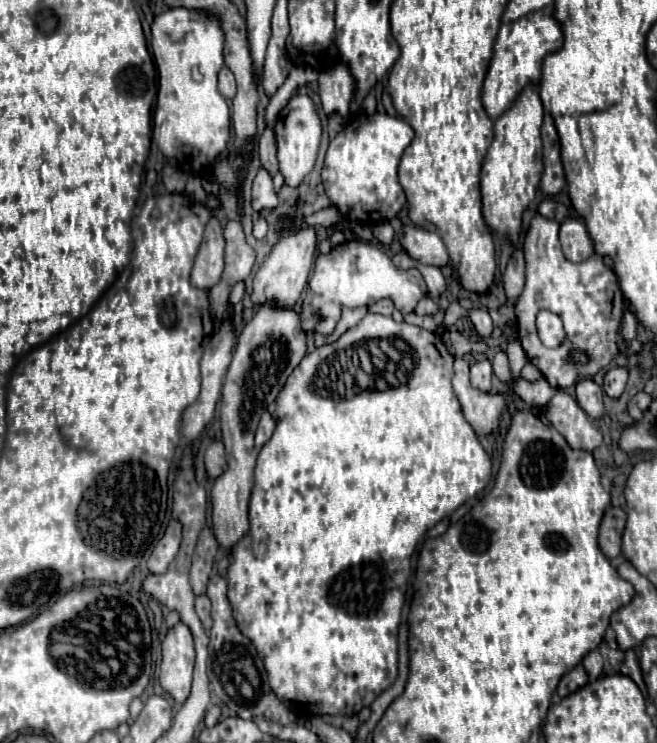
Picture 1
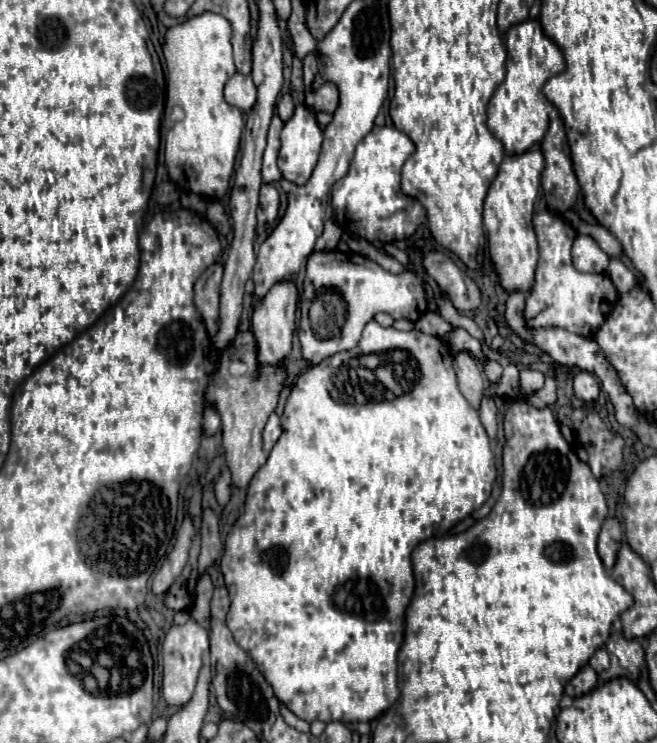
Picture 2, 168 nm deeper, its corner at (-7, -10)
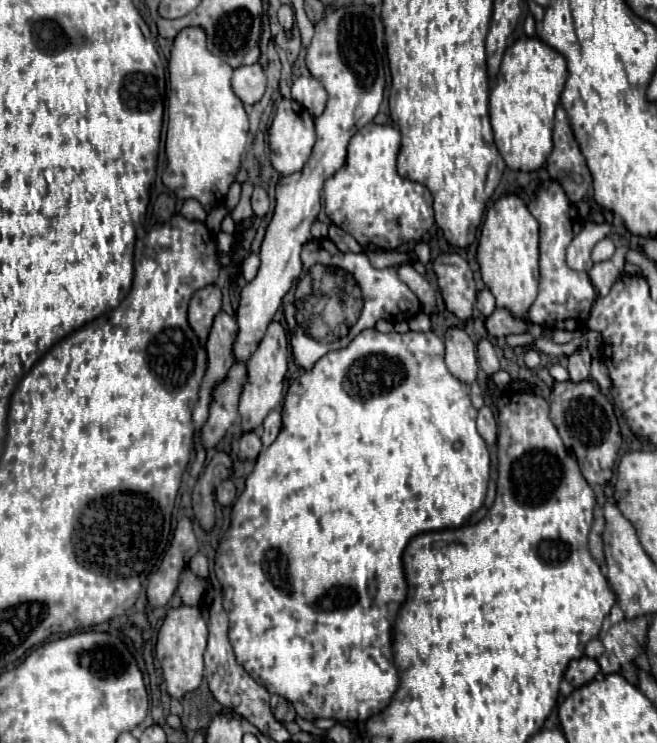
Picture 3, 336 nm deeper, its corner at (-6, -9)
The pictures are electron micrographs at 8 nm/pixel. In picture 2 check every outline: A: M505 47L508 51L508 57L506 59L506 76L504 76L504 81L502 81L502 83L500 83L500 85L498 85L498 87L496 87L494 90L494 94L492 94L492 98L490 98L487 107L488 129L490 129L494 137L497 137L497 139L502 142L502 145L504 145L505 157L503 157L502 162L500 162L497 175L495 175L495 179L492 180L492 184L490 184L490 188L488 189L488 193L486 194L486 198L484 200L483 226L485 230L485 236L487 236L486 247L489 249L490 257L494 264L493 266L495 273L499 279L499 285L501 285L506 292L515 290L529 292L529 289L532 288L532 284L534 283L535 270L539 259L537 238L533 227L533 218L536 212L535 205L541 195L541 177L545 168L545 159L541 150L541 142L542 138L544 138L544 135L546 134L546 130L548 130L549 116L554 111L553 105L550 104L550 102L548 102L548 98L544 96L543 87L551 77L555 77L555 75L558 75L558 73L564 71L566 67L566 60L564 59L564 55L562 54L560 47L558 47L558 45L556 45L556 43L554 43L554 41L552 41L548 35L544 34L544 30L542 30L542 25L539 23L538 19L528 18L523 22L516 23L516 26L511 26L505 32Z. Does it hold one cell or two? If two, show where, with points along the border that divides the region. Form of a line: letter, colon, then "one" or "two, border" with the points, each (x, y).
A: two, border (540, 144), (534, 144), (522, 152), (507, 152), (505, 154)

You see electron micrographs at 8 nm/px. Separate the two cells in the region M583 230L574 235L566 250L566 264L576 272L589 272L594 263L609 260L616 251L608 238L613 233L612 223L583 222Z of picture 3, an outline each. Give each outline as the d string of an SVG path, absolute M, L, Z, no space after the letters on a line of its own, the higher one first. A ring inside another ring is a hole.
M583 222L583 230L574 235L566 250L566 264L576 272L589 272L594 262L591 260L591 253L595 244L602 238L613 233L612 223L595 224L593 222Z
M608 237L602 238L595 244L595 247L591 253L591 260L594 263L604 262L605 260L609 260L613 253L615 253L616 247L615 244Z

